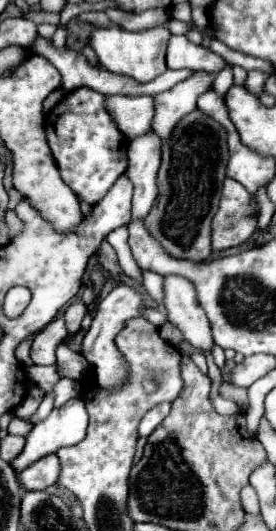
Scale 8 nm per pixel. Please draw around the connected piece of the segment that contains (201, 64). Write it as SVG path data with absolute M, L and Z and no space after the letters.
M184 35L170 37L166 63L170 69L192 69L204 73L220 73L226 67L226 61L218 53L190 43Z

